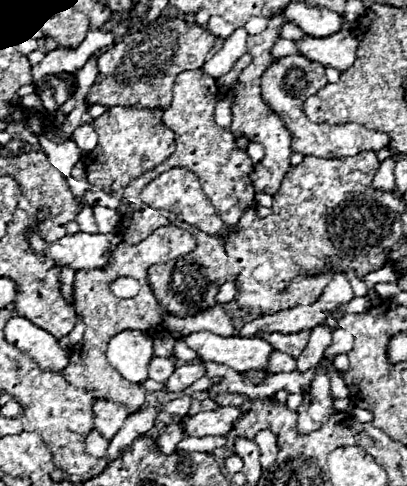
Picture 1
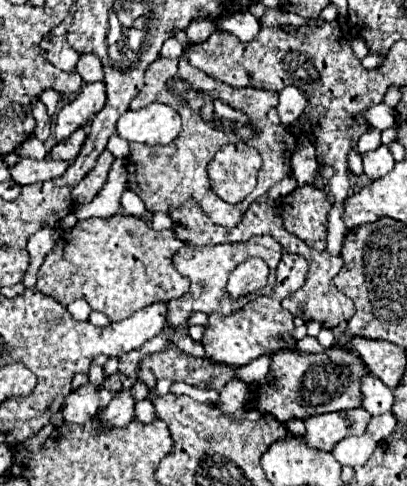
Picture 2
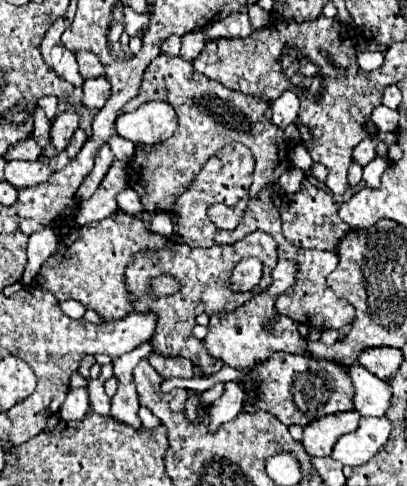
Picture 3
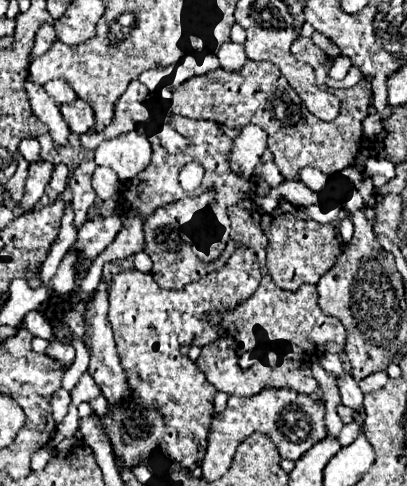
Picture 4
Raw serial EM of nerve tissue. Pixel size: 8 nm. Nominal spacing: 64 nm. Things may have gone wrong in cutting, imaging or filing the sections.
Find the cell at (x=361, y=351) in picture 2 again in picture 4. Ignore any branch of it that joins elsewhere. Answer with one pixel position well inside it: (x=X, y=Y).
(x=372, y=383)

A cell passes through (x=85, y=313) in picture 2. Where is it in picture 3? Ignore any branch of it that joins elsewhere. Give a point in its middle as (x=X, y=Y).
(x=74, y=310)

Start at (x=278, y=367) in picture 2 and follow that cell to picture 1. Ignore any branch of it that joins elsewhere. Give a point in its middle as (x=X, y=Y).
(x=286, y=84)

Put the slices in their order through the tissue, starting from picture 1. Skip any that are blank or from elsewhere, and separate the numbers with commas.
1, 4, 3, 2

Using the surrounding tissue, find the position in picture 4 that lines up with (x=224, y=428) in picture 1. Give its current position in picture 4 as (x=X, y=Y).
(x=20, y=211)

